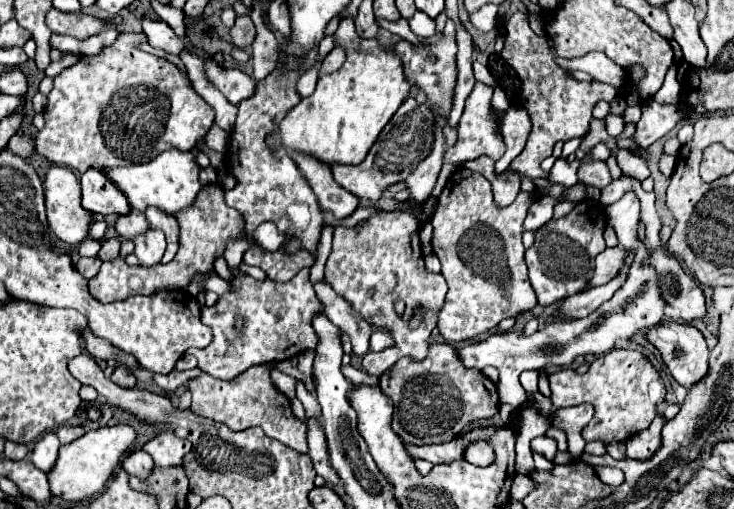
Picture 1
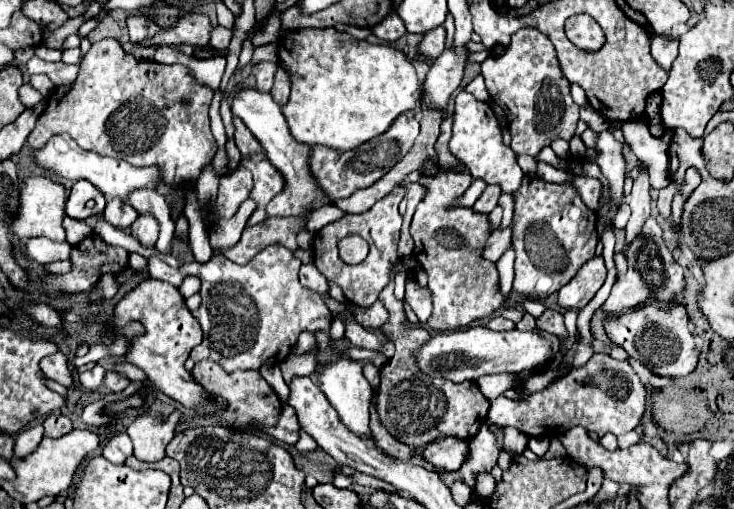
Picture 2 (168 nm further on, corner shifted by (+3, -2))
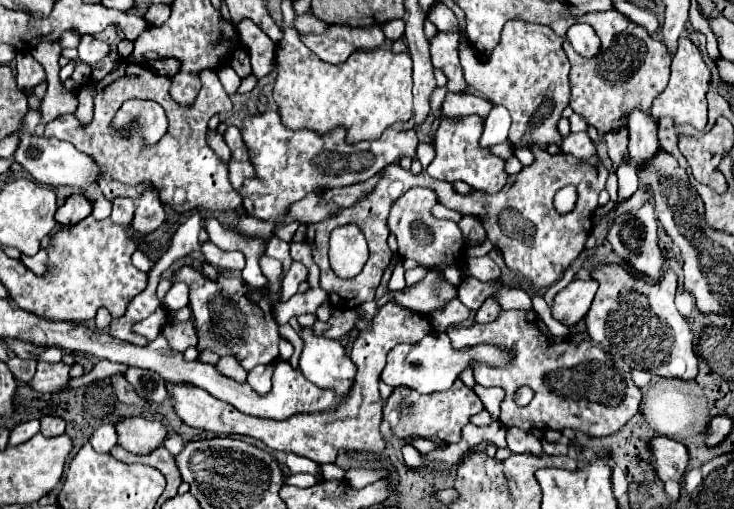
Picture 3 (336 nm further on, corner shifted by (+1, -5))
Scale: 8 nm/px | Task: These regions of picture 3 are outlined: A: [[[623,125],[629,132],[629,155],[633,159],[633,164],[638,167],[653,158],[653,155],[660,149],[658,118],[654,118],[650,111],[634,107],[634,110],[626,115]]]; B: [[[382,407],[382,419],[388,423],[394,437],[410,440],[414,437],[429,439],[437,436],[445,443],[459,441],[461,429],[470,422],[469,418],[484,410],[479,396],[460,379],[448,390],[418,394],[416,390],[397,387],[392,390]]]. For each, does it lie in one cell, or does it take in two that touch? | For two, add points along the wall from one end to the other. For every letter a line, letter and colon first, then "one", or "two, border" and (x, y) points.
A: one
B: one

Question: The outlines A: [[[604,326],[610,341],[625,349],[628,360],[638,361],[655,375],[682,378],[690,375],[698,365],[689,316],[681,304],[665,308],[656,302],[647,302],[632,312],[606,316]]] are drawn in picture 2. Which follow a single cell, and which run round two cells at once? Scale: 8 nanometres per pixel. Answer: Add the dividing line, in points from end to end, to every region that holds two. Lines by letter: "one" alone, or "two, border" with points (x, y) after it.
A: one

